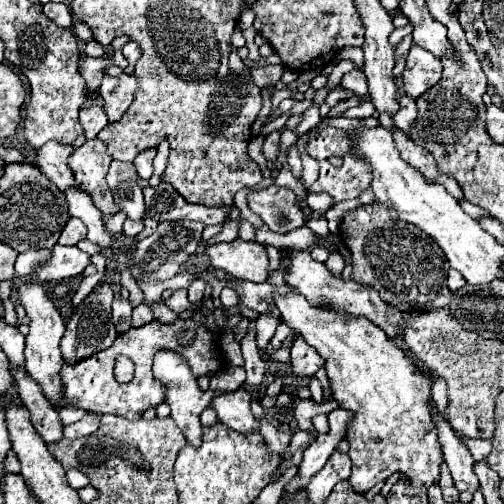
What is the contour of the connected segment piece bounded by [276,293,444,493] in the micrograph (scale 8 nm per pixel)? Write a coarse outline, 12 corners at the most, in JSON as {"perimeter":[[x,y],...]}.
{"perimeter":[[276,295],[354,417],[350,485],[440,481],[432,381],[380,327]]}

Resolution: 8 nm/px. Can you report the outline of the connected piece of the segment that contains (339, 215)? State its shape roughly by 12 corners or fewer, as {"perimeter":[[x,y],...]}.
{"perimeter":[[358,198],[335,203],[325,214],[337,232],[344,215],[360,205]]}

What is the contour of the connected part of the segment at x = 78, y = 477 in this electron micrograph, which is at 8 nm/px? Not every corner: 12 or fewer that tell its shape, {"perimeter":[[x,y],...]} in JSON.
{"perimeter":[[68,469],[66,479],[74,489],[90,483],[78,469]]}

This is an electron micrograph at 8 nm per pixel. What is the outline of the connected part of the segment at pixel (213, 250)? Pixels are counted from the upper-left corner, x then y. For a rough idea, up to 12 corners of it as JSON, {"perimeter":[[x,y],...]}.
{"perimeter":[[236,239],[206,249],[210,265],[236,279],[270,277],[266,249]]}

